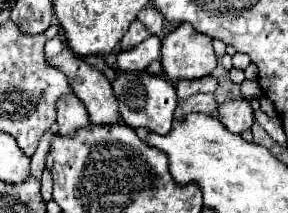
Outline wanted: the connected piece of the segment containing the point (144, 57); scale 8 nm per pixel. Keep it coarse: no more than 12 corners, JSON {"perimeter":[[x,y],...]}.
{"perimeter":[[150,35],[120,51],[120,71],[144,71],[160,57],[160,39]]}

